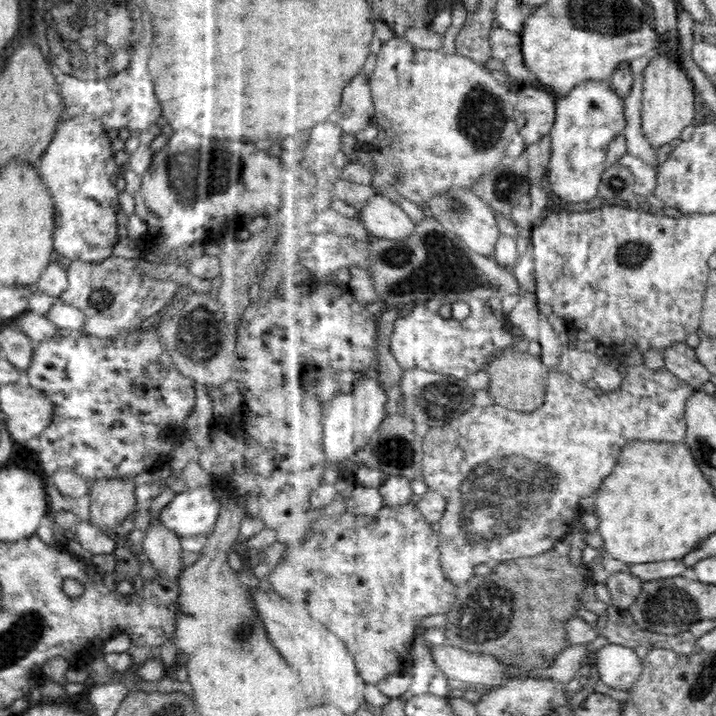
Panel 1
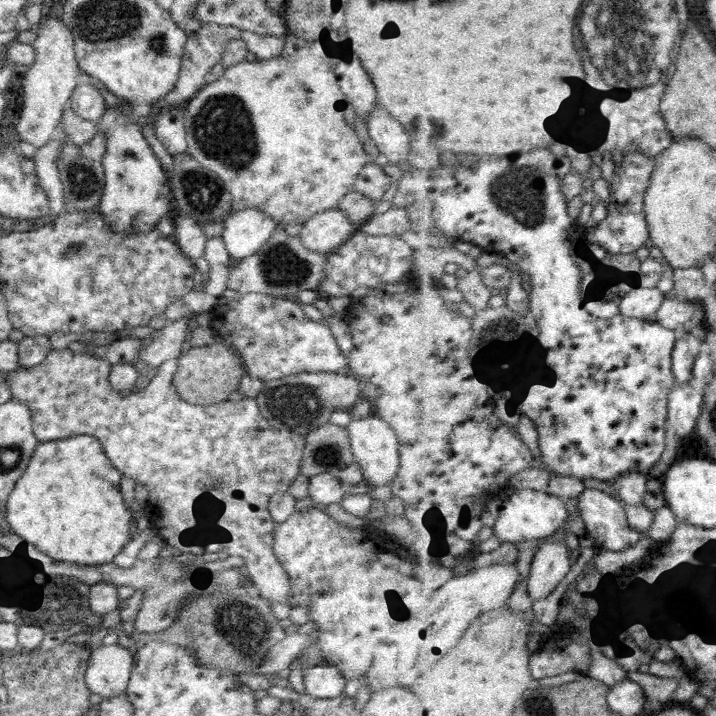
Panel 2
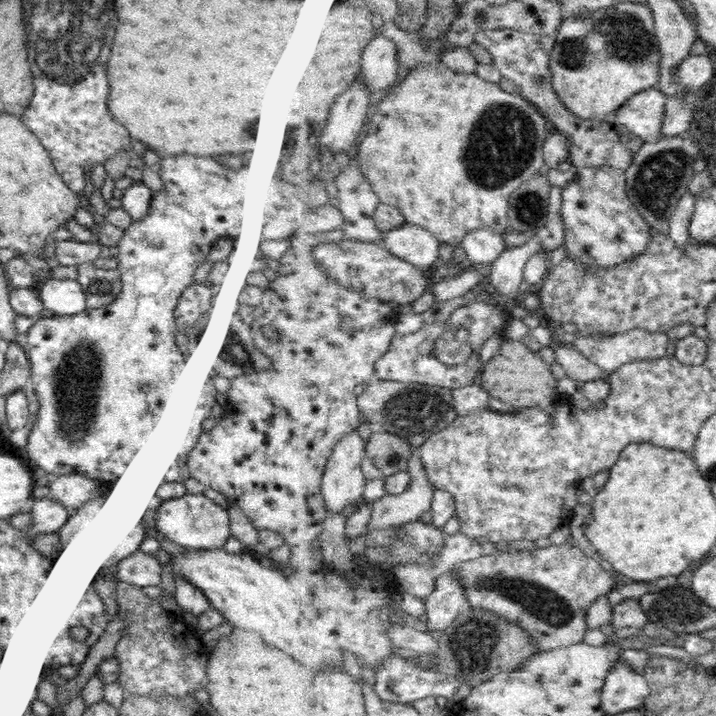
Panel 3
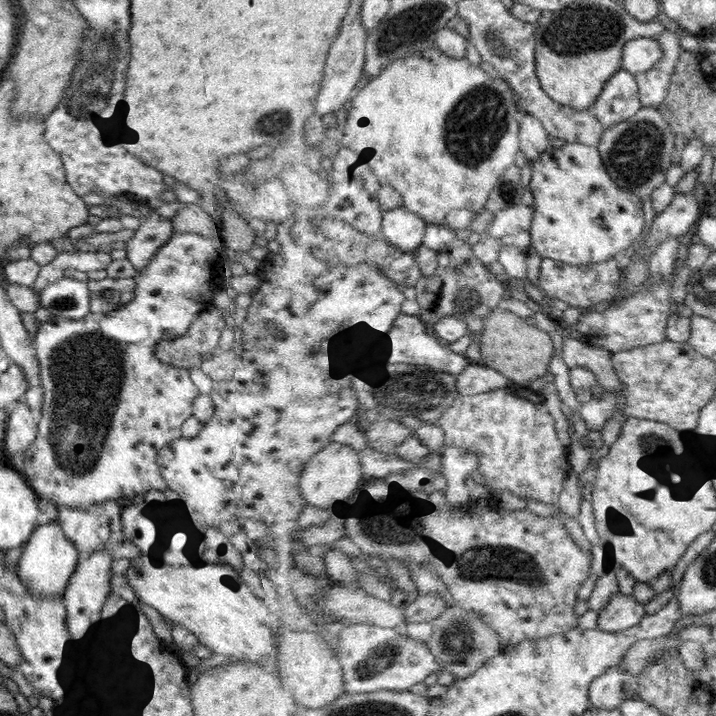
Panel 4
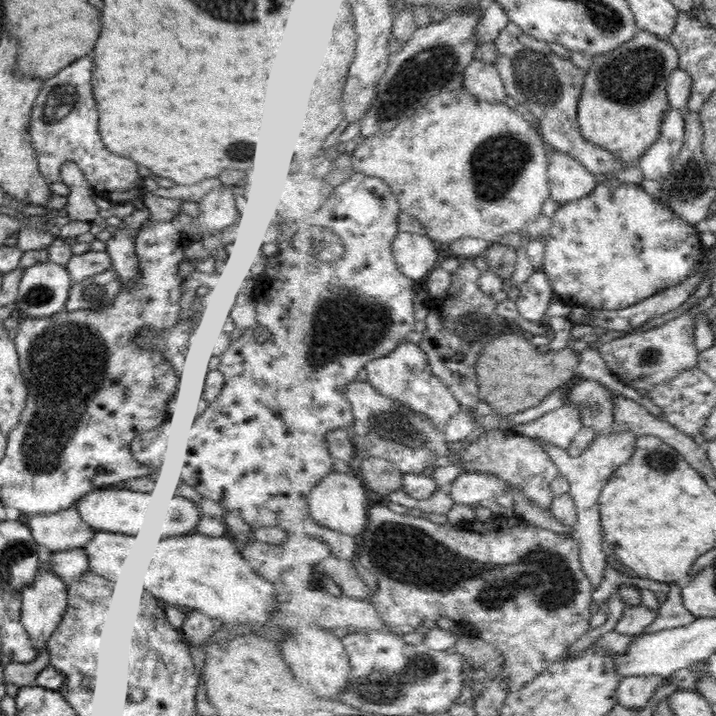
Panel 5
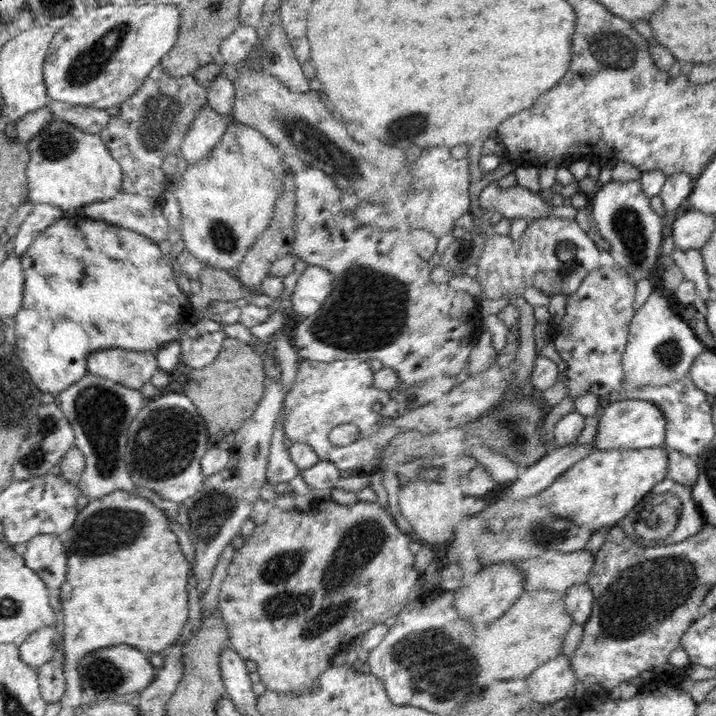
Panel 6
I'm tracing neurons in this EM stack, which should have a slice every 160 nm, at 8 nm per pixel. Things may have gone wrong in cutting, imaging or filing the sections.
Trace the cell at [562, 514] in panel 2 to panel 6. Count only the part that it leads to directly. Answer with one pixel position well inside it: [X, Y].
[632, 424]

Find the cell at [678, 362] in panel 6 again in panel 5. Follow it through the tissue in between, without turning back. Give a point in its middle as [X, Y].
[9, 394]

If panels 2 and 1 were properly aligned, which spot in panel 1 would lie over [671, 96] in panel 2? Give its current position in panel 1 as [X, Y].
[52, 89]

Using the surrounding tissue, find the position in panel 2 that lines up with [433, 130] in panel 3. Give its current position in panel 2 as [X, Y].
[294, 125]

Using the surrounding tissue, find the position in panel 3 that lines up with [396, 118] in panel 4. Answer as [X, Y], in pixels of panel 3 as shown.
[408, 147]

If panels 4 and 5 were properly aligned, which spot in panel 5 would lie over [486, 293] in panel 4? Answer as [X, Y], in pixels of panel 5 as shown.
[498, 324]

